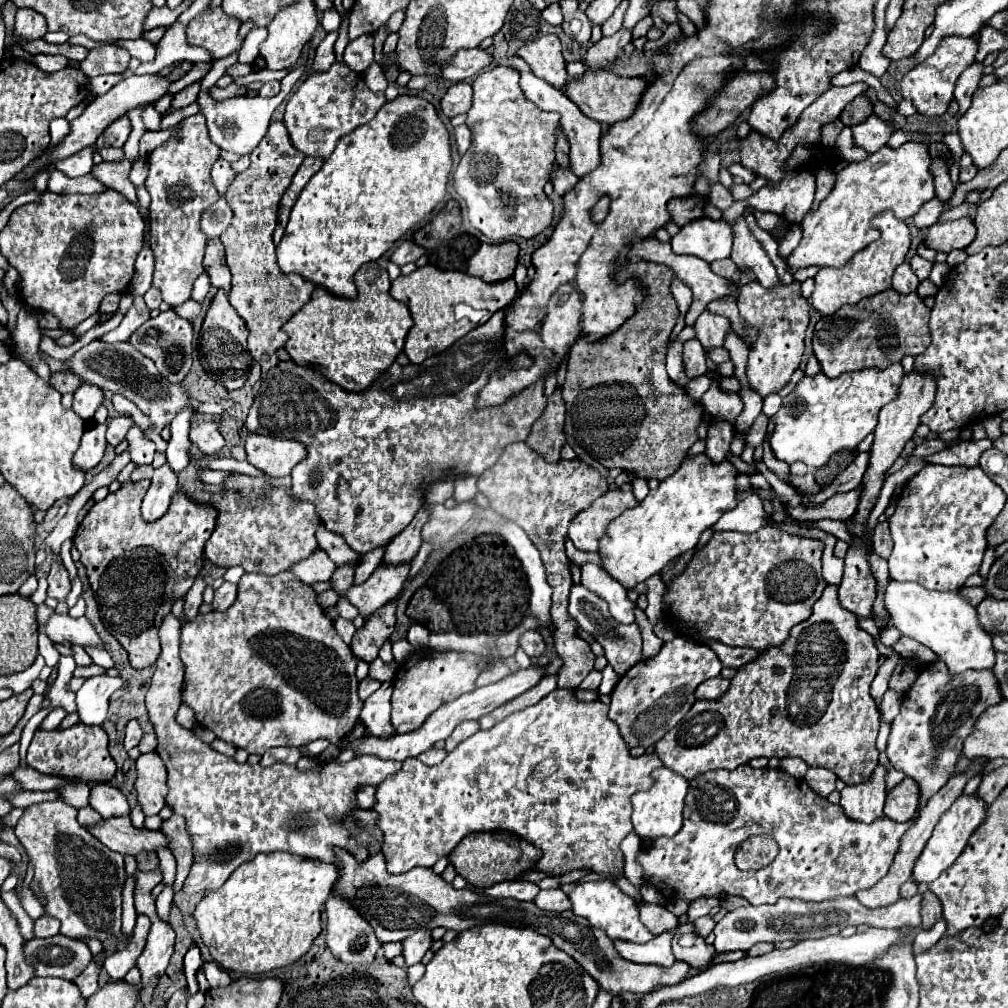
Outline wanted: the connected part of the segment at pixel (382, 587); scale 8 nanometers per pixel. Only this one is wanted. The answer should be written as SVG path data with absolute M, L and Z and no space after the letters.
M401 563L401 567L379 567L363 585L349 587L349 591L345 591L345 597L359 609L359 615L363 619L369 619L379 607L387 605L399 595L407 575L409 563Z

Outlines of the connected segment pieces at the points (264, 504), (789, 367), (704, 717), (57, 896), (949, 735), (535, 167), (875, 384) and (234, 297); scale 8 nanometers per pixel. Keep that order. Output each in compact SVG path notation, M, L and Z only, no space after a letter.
M231 473L227 481L223 481L223 493L215 493L209 499L209 505L217 511L215 529L205 543L205 559L217 567L233 567L239 565L247 573L263 573L275 575L285 569L291 569L295 563L309 557L319 545L315 539L315 531L321 527L321 519L315 513L315 507L307 501L297 499L293 493L281 487L273 487L263 477L249 477L241 473Z
M757 281L743 285L739 295L739 313L747 325L759 329L757 341L749 347L747 379L749 387L757 391L763 399L771 393L781 391L791 379L793 371L799 367L803 357L803 339L809 323L809 303L801 297L801 283L793 285L779 283L773 291L765 291Z
M827 585L821 599L815 603L811 617L805 623L799 623L799 627L793 627L793 631L791 631L791 635L789 635L789 639L785 641L783 647L765 649L765 651L761 651L757 661L751 661L749 665L743 665L737 671L737 675L731 679L731 687L721 699L715 699L715 701L701 699L701 701L697 701L689 709L685 719L681 719L681 723L677 723L677 727L673 727L673 731L669 731L663 739L659 739L655 743L655 753L663 759L667 769L679 773L687 781L695 779L697 775L701 775L703 771L709 771L709 769L729 769L729 771L733 771L739 765L749 763L749 759L753 759L753 757L767 757L767 759L771 759L771 757L779 757L779 759L783 759L783 757L799 757L807 765L825 767L825 769L833 771L837 775L837 779L841 779L845 785L863 783L863 781L871 779L873 769L879 765L879 751L875 747L875 739L877 739L877 733L879 733L879 711L875 707L875 701L869 695L869 687L871 687L871 681L877 675L877 669L879 669L879 651L873 645L873 637L869 633L865 633L863 629L859 629L857 627L857 617L851 611L845 611L837 603L837 585Z
M43 801L37 805L25 807L23 817L15 825L15 835L27 849L31 861L35 863L35 881L39 883L47 907L45 915L57 917L61 921L61 935L71 939L85 939L95 937L99 941L105 941L109 937L117 937L119 945L127 945L131 939L121 933L121 891L123 883L127 879L123 855L109 851L103 843L93 839L93 835L87 835L85 827L77 823L77 809L63 803L63 801Z
M941 661L923 667L915 683L905 693L901 713L891 723L885 751L893 767L901 769L911 779L917 779L921 787L921 807L949 781L949 767L953 767L961 757L961 747L973 729L973 719L977 719L987 707L1001 701L997 679L993 679L991 671L949 675Z
M493 67L483 71L473 81L473 107L469 109L465 123L471 127L473 141L453 173L453 187L467 203L471 225L493 241L505 241L509 237L531 239L545 231L553 219L553 205L543 191L543 185L549 181L549 171L555 163L553 149L559 115L545 113L535 103L525 99L519 87L517 71L509 67Z
M901 363L885 371L861 369L829 379L823 373L817 377L803 377L797 389L783 399L781 409L775 413L775 431L769 439L771 451L779 461L801 461L813 469L823 467L829 457L843 449L857 449L857 445L875 429L877 415L883 405L899 395L903 379Z
M273 121L261 143L253 149L249 169L239 173L225 193L225 199L233 211L231 225L221 233L227 267L233 275L229 303L247 323L249 351L253 359L261 365L263 375L279 363L277 349L285 347L287 341L287 335L281 331L281 327L311 299L311 293L315 289L313 283L297 275L281 273L281 269L277 267L275 245L271 239L277 225L279 199L287 191L303 159L303 155L297 155L297 151L293 151L283 121Z

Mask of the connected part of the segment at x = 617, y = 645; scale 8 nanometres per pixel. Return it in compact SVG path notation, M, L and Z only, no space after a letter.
M573 585L571 593L569 593L569 615L577 621L577 625L581 629L585 629L589 635L593 635L597 639L597 643L605 649L605 659L609 661L609 665L615 669L615 673L621 677L625 675L635 663L639 663L643 659L642 637L638 625L633 622L630 625L619 625L611 619L607 603L597 597L595 593L591 593L589 589L585 589L583 585Z

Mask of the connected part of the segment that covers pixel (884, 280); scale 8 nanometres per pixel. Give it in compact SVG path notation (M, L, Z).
M885 211L877 219L877 223L883 223L883 231L881 231L881 237L877 241L873 241L863 251L859 251L845 267L841 267L841 269L825 267L825 269L819 269L817 275L813 277L815 279L815 291L813 291L809 301L821 315L833 315L843 305L855 305L863 297L877 295L877 293L891 287L893 271L905 261L905 255L909 251L911 233L909 233L909 227L903 221L895 219L895 215L891 211Z

